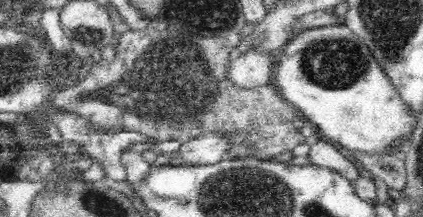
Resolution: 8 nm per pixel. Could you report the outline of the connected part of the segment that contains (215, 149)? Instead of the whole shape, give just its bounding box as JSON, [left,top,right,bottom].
[179,132,228,166]

